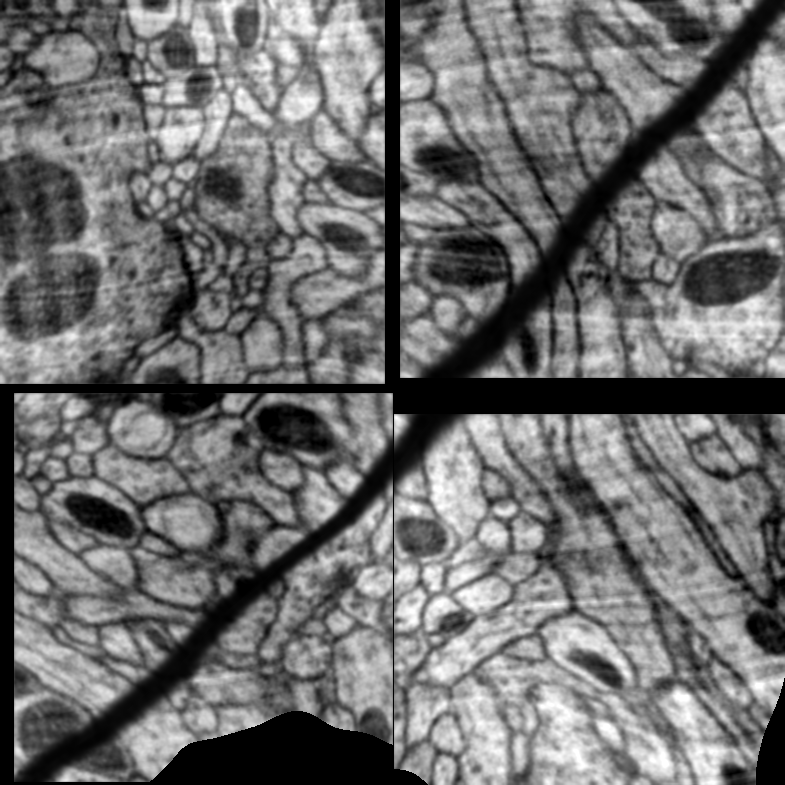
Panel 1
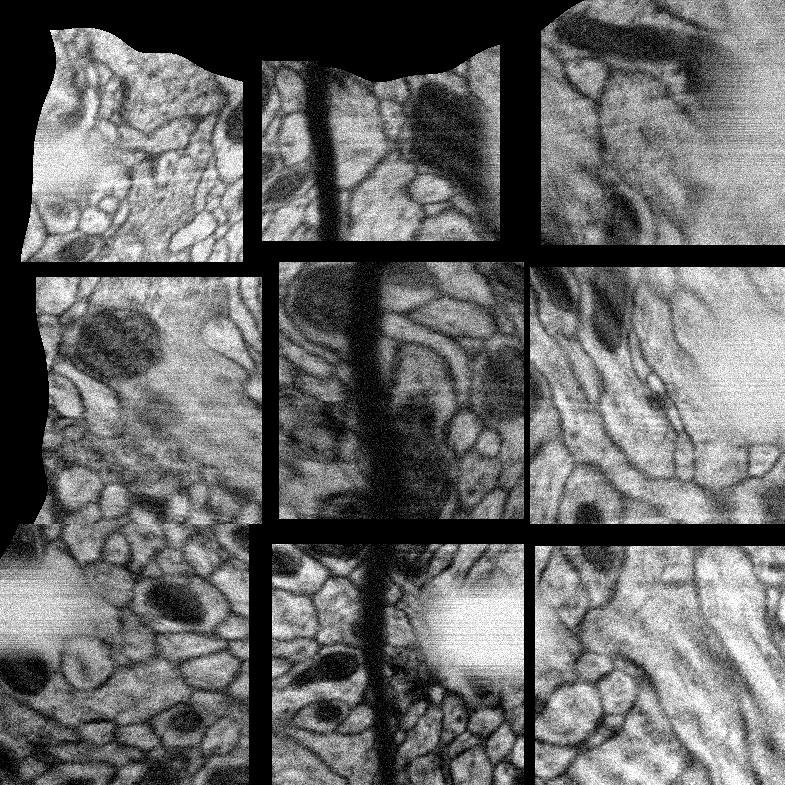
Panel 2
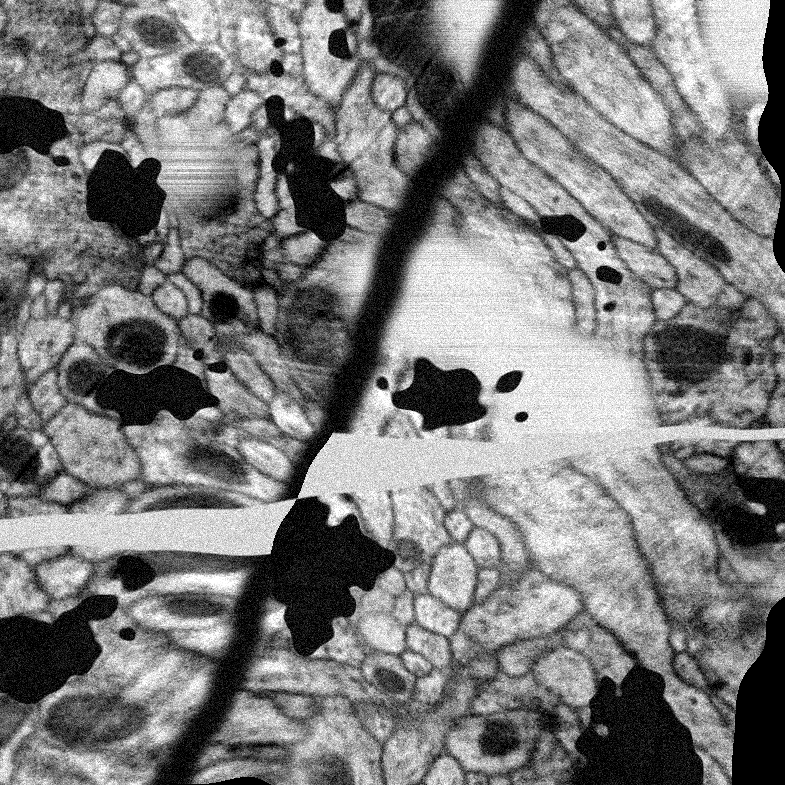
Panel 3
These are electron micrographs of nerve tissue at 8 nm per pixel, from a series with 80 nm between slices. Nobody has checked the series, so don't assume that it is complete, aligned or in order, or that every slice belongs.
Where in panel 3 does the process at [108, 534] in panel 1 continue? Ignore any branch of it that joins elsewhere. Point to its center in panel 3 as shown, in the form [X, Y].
[19, 462]

